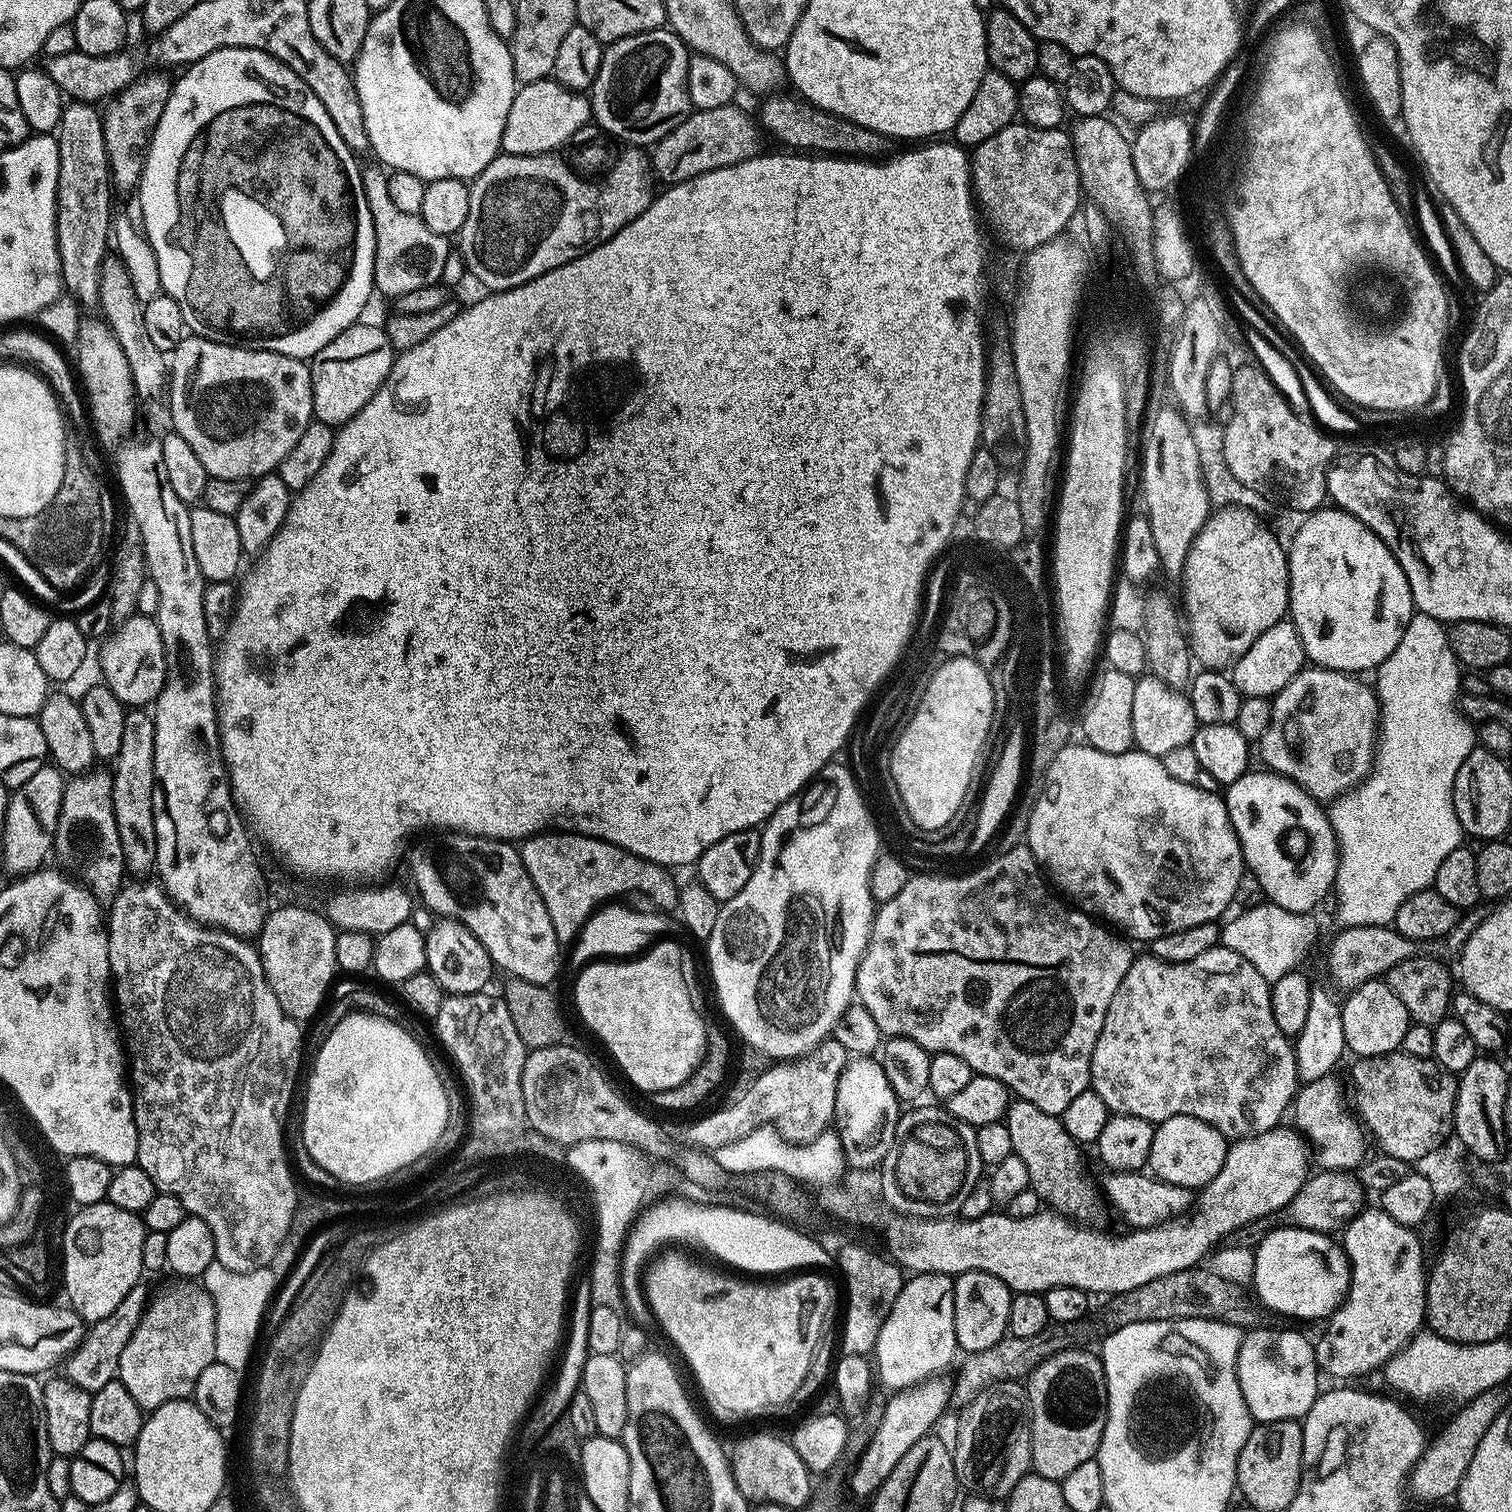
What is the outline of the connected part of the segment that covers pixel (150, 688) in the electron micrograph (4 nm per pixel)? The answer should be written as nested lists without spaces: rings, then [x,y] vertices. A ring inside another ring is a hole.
[[[137,614],[121,620],[103,637],[100,646],[100,668],[104,671],[102,680],[108,689],[126,706],[151,705],[164,685],[166,667],[162,634],[155,619]]]

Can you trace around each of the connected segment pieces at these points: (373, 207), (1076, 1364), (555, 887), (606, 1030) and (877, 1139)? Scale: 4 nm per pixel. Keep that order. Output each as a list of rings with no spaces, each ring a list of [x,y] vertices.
[[[372,162],[362,172],[366,206],[370,206],[370,218],[376,235],[374,258],[374,288],[389,298],[410,294],[410,290],[422,290],[422,286],[441,283],[440,275],[446,266],[450,251],[449,237],[434,234],[430,226],[414,214],[405,214],[394,207],[388,193],[388,172],[379,163]]]
[[[1067,1348],[1047,1356],[1026,1380],[1026,1399],[1032,1414],[1031,1471],[1057,1482],[1082,1462],[1096,1459],[1108,1421],[1108,1379],[1103,1360],[1095,1351]]]
[[[549,830],[528,837],[518,851],[538,894],[542,894],[542,902],[546,902],[546,914],[550,914],[554,934],[561,945],[571,945],[593,912],[617,898],[624,898],[627,892],[649,896],[660,910],[679,909],[680,890],[677,881],[672,881],[673,873],[669,869],[597,836]]]
[[[669,938],[661,939],[659,942],[653,943],[643,954],[637,955],[635,958],[624,958],[619,962],[592,962],[587,966],[579,969],[580,977],[576,980],[576,1008],[580,1011],[580,1016],[584,1019],[584,1024],[608,1047],[610,1055],[616,1059],[618,1067],[624,1071],[624,1076],[636,1088],[641,1088],[645,1094],[653,1092],[661,1092],[662,1090],[670,1090],[674,1086],[678,1086],[682,1082],[686,1082],[686,1078],[690,1078],[694,1074],[694,1070],[704,1060],[704,1051],[708,1049],[708,1029],[706,1020],[700,1017],[700,1012],[696,1009],[696,1004],[692,1001],[692,992],[688,989],[688,980],[684,977],[684,956],[680,953],[680,948],[674,941]]]
[[[872,1054],[853,1055],[838,1080],[834,1117],[847,1167],[873,1169],[883,1164],[894,1142],[894,1130],[901,1115],[901,1101],[896,1099],[894,1090],[890,1086],[890,1078],[886,1078],[886,1070],[879,1059]]]

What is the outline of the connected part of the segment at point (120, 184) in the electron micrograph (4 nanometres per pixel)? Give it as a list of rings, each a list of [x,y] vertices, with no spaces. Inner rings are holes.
[[[160,72],[149,76],[137,75],[131,83],[111,97],[108,109],[102,112],[105,150],[108,152],[108,171],[111,175],[111,187],[117,193],[135,193],[144,177],[144,159],[148,156],[148,147],[152,145],[152,135],[162,118],[162,110],[172,93],[173,81],[164,80]]]

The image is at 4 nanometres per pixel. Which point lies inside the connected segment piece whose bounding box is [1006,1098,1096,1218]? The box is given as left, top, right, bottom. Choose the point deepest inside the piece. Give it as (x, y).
(1056, 1172)

